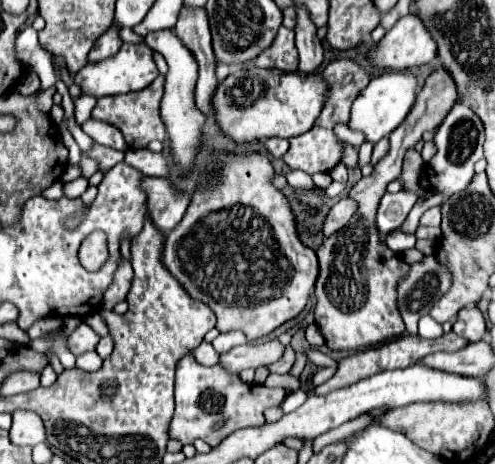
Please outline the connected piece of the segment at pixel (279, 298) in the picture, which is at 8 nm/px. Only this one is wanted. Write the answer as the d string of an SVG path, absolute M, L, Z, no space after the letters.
M261 153L247 157L221 157L221 169L215 173L215 183L201 181L201 187L195 191L187 207L187 215L183 215L183 221L167 233L163 241L165 269L183 283L183 289L193 299L209 305L217 315L217 329L221 333L243 331L247 341L261 339L285 321L297 317L313 293L319 275L317 255L301 243L291 203L271 183L273 177L275 171L269 159Z

